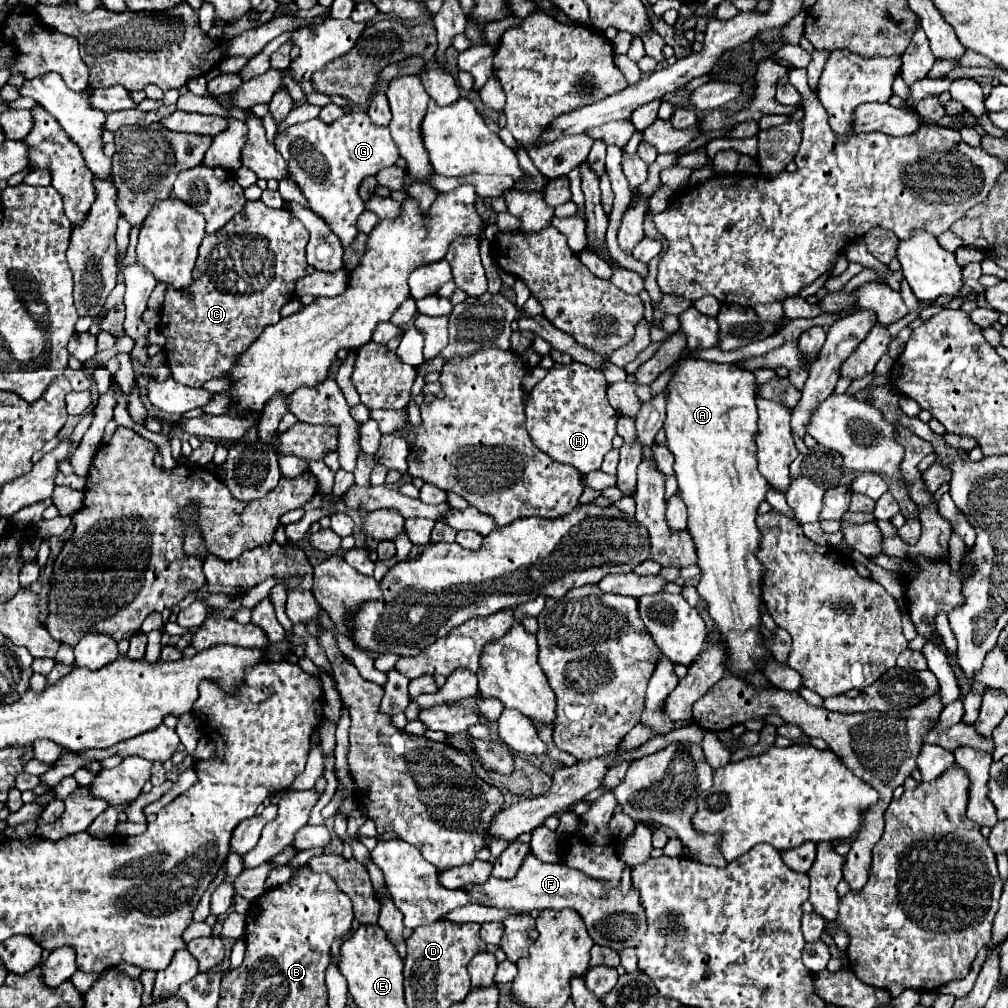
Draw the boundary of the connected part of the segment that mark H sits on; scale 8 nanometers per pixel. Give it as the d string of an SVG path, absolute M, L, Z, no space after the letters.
M571 362L569 366L555 364L547 376L529 392L525 402L527 432L533 444L561 464L577 468L581 474L599 470L603 456L611 450L611 440L617 434L617 412L607 402L607 380L601 372Z

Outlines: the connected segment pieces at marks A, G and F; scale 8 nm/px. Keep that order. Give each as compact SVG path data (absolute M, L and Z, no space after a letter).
M683 350L677 358L677 362L671 366L675 372L671 374L671 380L667 384L667 420L663 424L663 430L667 434L667 448L673 452L675 456L675 476L677 476L677 482L679 482L679 490L681 490L681 498L689 510L689 534L695 542L695 548L697 548L697 564L701 566L701 582L697 586L697 592L701 598L705 598L709 602L709 614L715 622L715 626L721 630L721 638L727 642L727 668L731 674L735 676L743 676L745 672L757 672L757 662L765 656L769 656L767 648L763 646L763 636L759 634L759 626L761 626L761 578L763 578L763 566L757 562L755 558L755 550L759 548L759 532L757 532L757 526L755 526L755 518L757 518L757 508L759 504L765 500L765 492L769 490L767 486L767 480L759 474L757 470L757 462L755 462L755 430L757 430L757 408L755 408L755 390L757 390L757 382L755 382L755 376L753 372L741 368L741 366L735 366L735 364L715 364L715 362L709 362L709 360L703 360L703 358L697 358L697 356L691 356L689 350Z
M367 112L345 114L333 124L325 124L319 118L295 124L275 138L275 148L289 162L291 178L309 200L313 212L327 222L343 246L355 240L355 224L365 210L359 196L359 184L367 176L375 176L381 168L393 166L399 158L399 148L393 142L389 128L373 124Z
M529 854L523 860L519 872L513 878L503 880L491 874L487 882L465 886L463 890L467 892L471 904L481 904L487 908L505 908L505 910L511 908L517 914L531 914L533 910L545 910L545 908L551 910L571 908L583 918L593 942L609 946L615 952L623 948L635 948L647 930L643 908L639 906L637 900L639 894L635 888L627 896L623 896L621 890L611 890L611 894L607 894L603 886L599 886L599 882L591 882L591 878L579 874L579 870L563 866L561 862L557 864L541 862L533 854Z

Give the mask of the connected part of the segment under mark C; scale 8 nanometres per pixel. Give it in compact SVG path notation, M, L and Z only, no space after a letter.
M261 200L245 202L243 210L235 214L227 226L215 234L207 234L199 246L199 256L193 270L193 284L187 290L175 290L167 286L165 302L161 308L159 332L165 336L165 356L175 382L201 388L203 382L211 378L221 378L235 364L235 358L251 346L251 342L263 332L265 326L281 320L279 308L287 304L295 294L295 282L307 272L305 246L309 242L309 232L305 226L293 218L285 208L267 208Z

